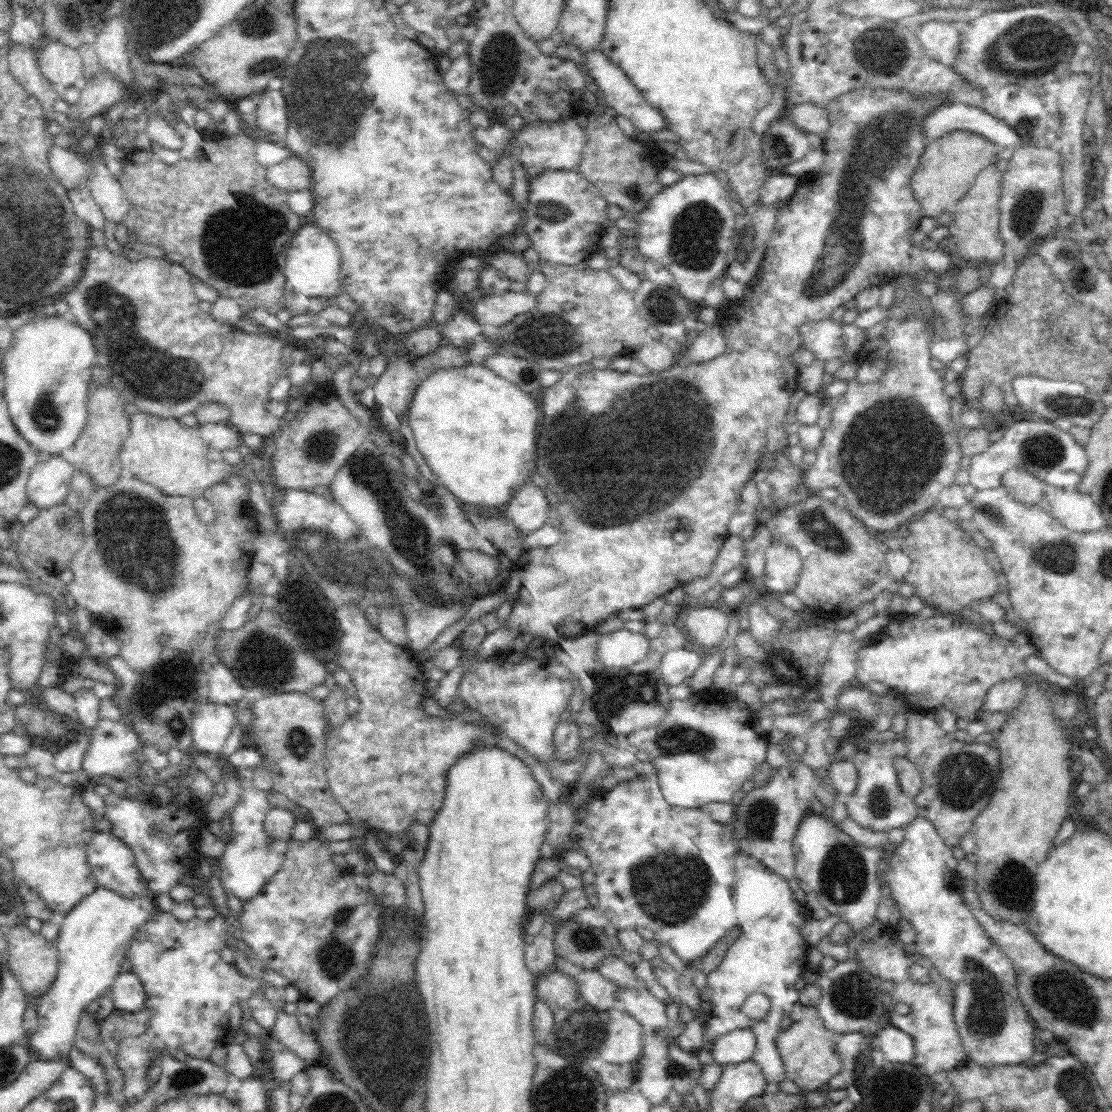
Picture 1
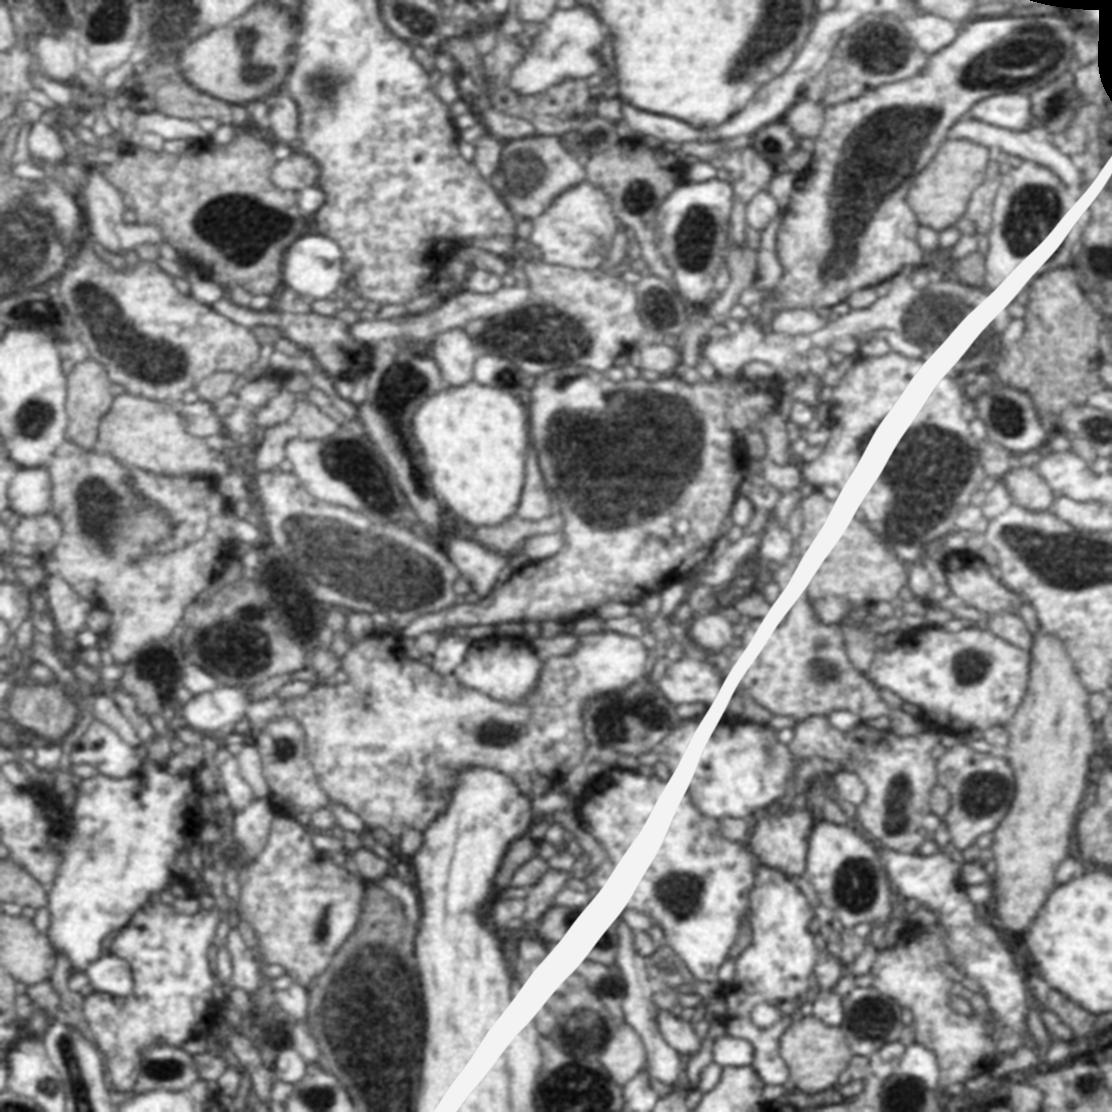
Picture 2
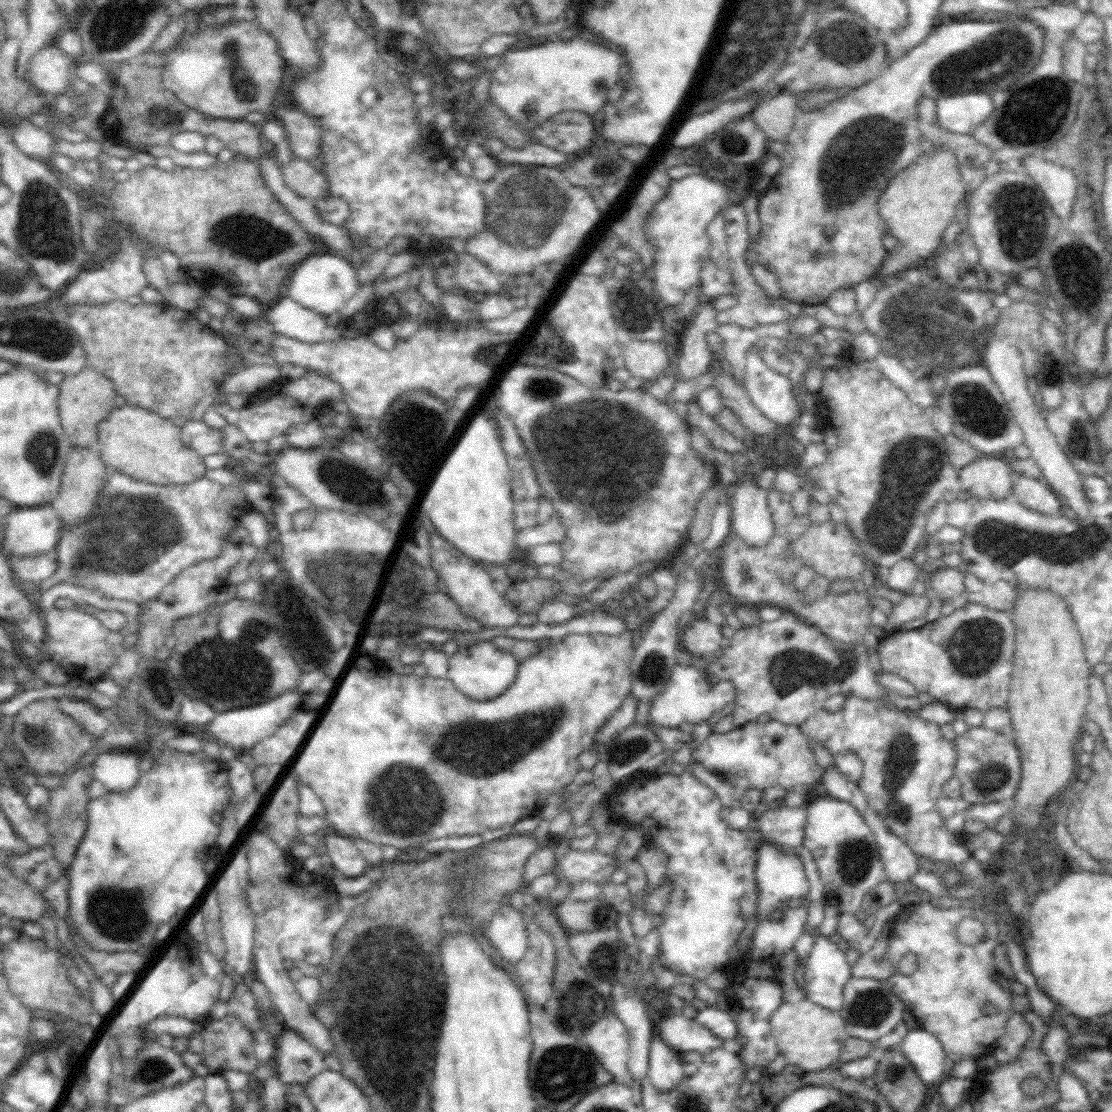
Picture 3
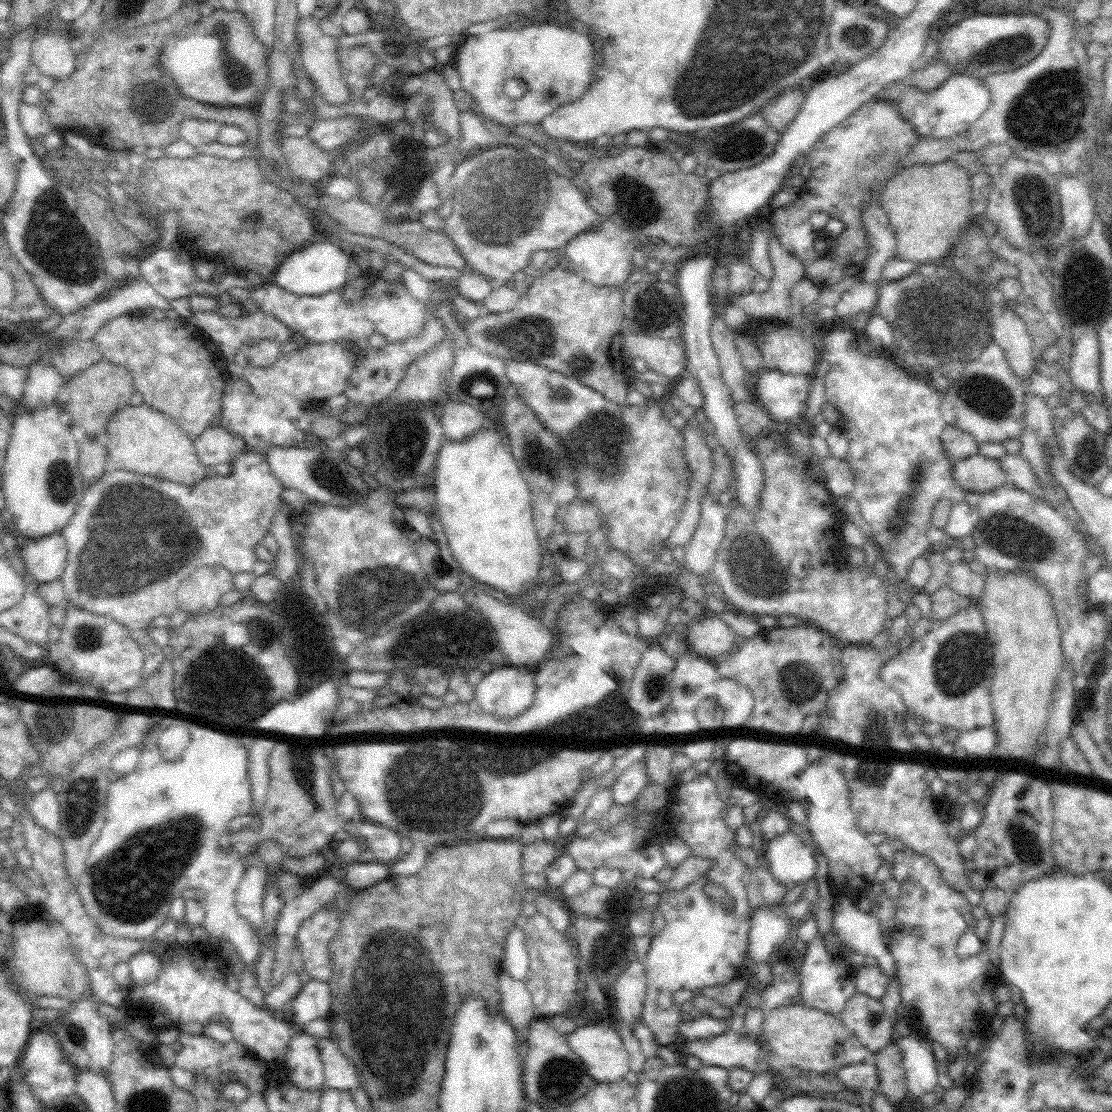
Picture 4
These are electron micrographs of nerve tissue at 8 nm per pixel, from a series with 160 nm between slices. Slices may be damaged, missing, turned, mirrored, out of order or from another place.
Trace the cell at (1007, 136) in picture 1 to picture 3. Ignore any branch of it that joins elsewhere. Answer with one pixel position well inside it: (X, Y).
(1058, 184)

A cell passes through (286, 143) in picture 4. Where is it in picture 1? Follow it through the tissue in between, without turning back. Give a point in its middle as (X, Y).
(292, 175)

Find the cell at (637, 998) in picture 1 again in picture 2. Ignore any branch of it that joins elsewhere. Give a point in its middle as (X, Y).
(676, 1030)

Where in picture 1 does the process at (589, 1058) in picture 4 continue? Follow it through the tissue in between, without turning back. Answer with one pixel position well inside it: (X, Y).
(625, 1034)

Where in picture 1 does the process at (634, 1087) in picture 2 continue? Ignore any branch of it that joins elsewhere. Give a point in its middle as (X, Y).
(627, 1108)

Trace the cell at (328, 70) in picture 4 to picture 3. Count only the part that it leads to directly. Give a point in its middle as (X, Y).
(272, 12)

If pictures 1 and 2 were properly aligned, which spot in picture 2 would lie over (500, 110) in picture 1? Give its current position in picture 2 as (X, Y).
(499, 114)

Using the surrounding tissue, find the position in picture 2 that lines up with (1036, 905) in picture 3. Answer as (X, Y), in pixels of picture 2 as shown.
(1034, 920)

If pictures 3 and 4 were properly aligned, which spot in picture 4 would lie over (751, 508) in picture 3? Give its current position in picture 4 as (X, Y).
(760, 505)

